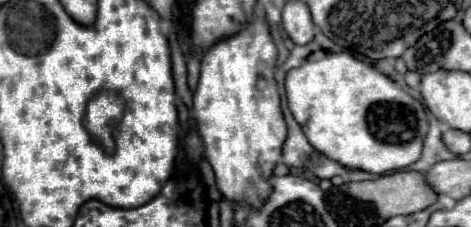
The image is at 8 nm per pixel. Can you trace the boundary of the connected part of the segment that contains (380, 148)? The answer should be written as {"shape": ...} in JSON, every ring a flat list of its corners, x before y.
{"shape":[[320,49,313,52,307,58,304,65,300,65,300,67,288,71,288,75,286,75,286,97,288,97,288,107,290,107,290,111,292,111,292,115,294,115,294,119,298,121,298,125,304,129,304,133,306,133,310,145,314,145,314,149,318,149,320,153,324,153,324,155,330,157,332,161,338,161,340,165,344,165,344,167,348,167,348,169,362,169,362,171,378,173,378,175,390,173,390,171,398,171,398,169,406,169,406,167,410,167,412,163,416,163,416,161,420,159,422,147,424,147,424,139,426,139,426,133,428,133,428,127,430,127,430,125,428,125,428,117,426,117,424,105,422,105,418,99,414,99,412,95,408,95,404,89,398,87,398,82,396,82,396,80,401,79,392,80,392,72,403,72,404,77,404,73,406,74,407,71,406,65,401,62,400,58,384,58,370,65,370,63,355,57,350,51,333,53]]}

